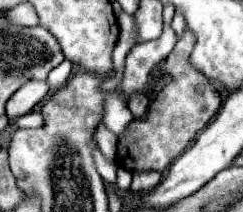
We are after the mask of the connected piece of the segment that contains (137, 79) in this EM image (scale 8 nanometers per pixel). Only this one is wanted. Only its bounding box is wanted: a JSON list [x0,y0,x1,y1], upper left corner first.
[117,25,177,97]

